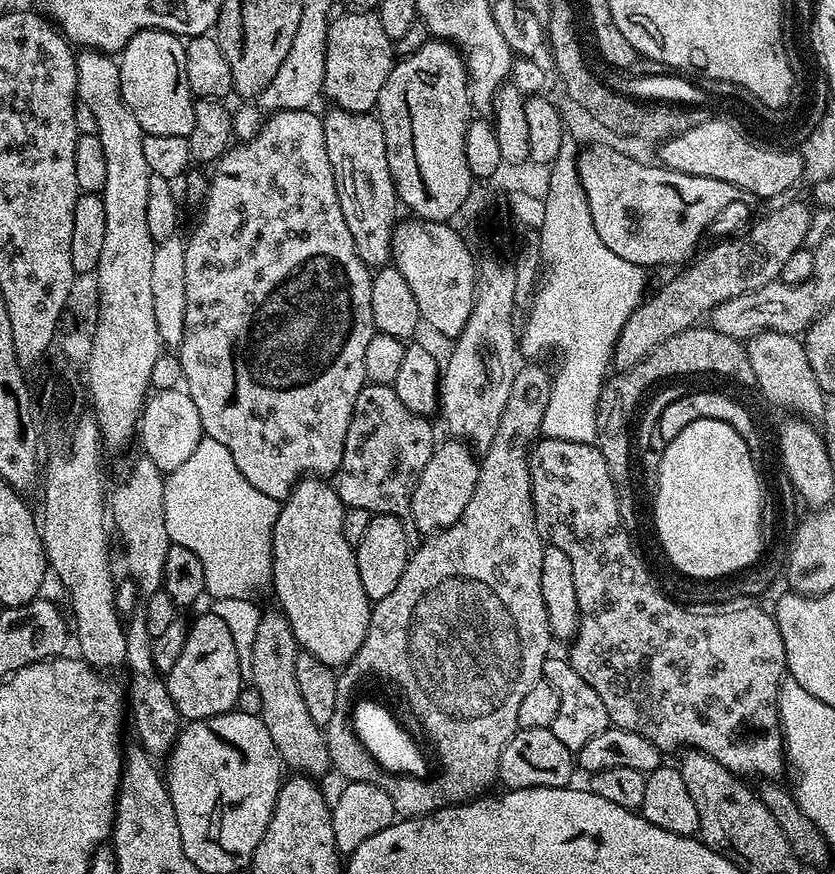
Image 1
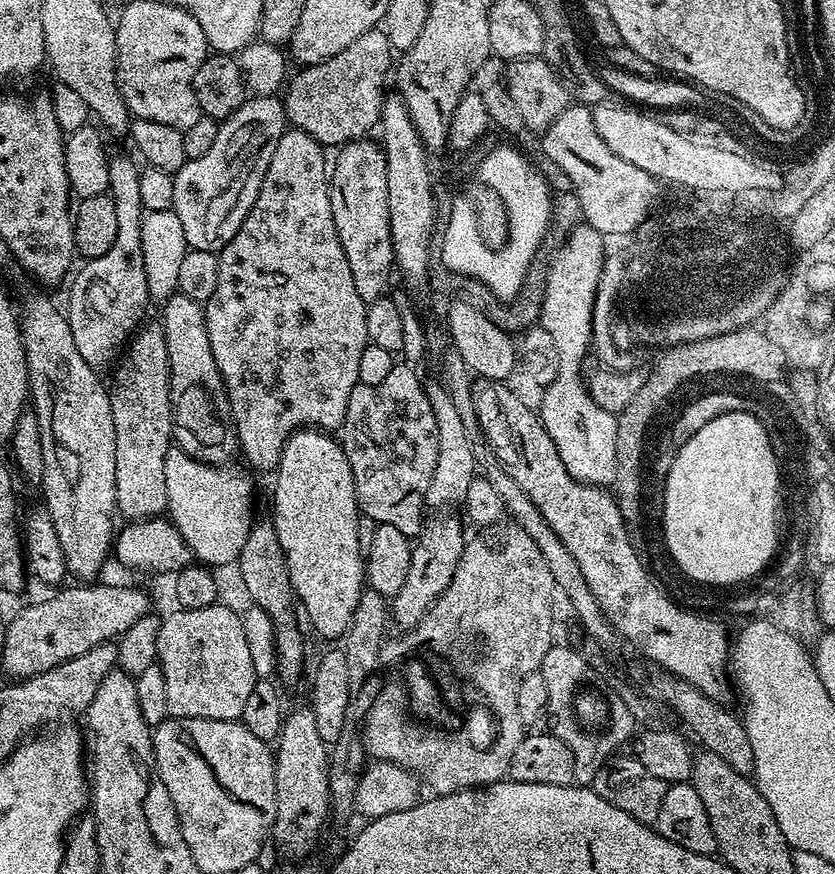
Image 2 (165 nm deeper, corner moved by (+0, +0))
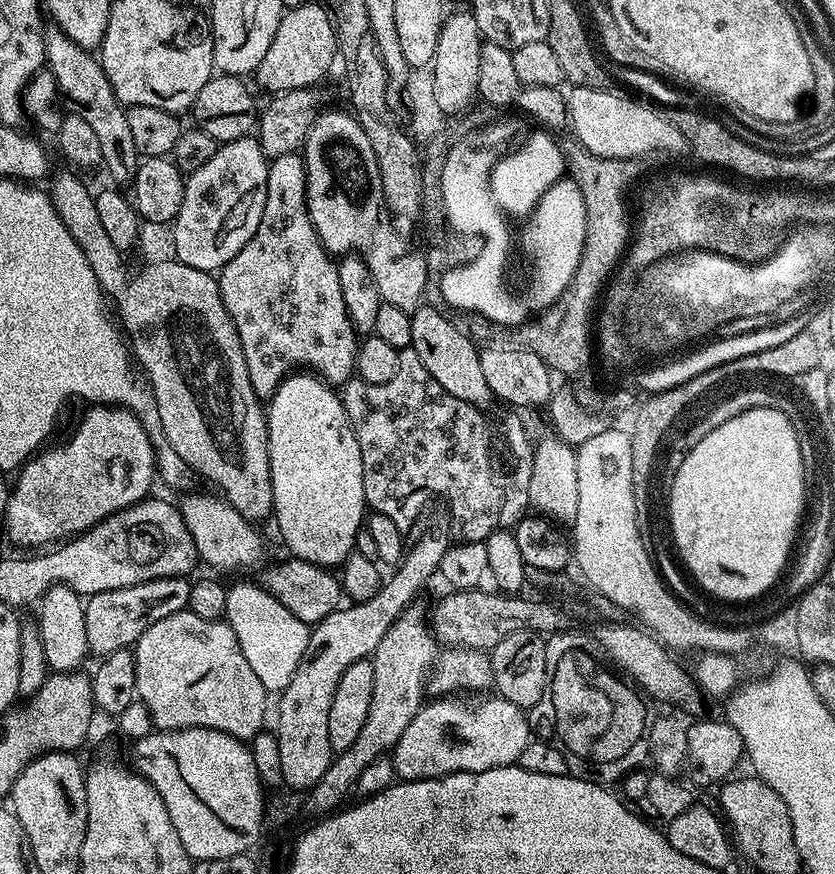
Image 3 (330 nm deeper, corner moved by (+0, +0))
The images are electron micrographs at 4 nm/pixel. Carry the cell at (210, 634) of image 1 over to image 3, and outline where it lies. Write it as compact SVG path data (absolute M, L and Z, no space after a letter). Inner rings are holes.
M187 610L178 614L170 614L170 618L162 618L162 622L154 622L154 626L150 626L150 630L146 630L140 636L134 645L134 651L136 653L136 695L146 706L146 710L150 710L150 718L157 729L169 732L179 728L209 728L250 742L265 727L264 711L268 708L269 693L265 692L262 682L258 682L258 674L250 670L250 662L246 662L246 654L242 654L242 646L238 646L238 638L234 630L224 620L198 618L198 614Z

